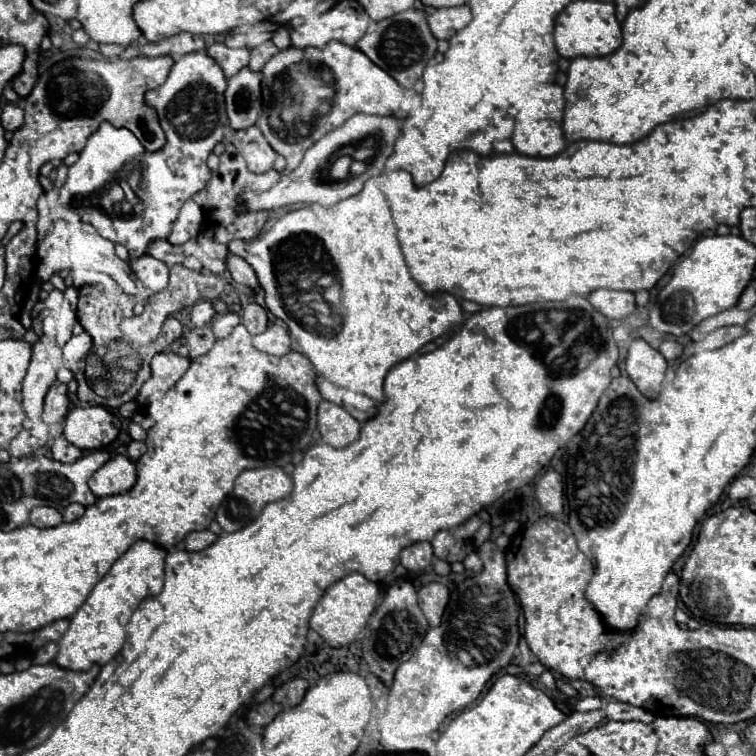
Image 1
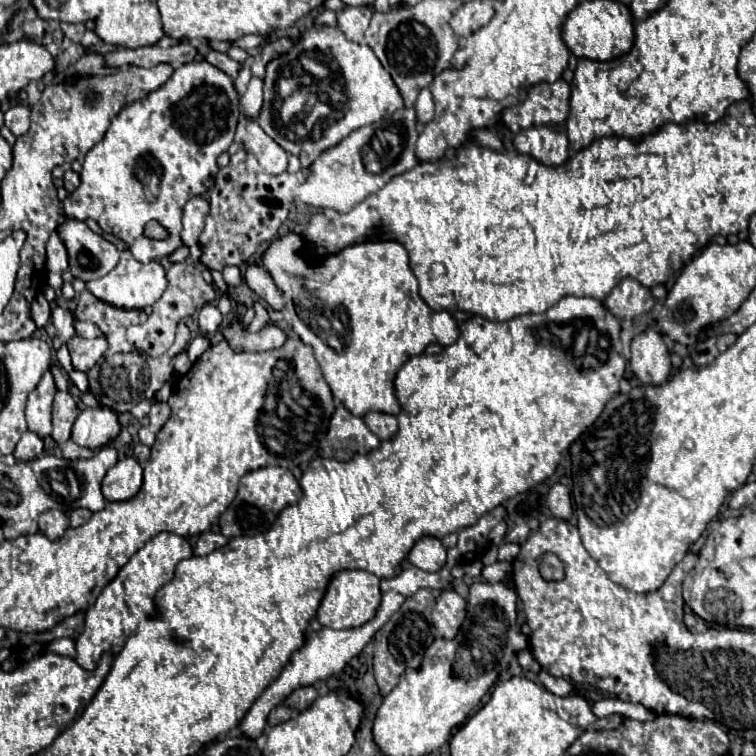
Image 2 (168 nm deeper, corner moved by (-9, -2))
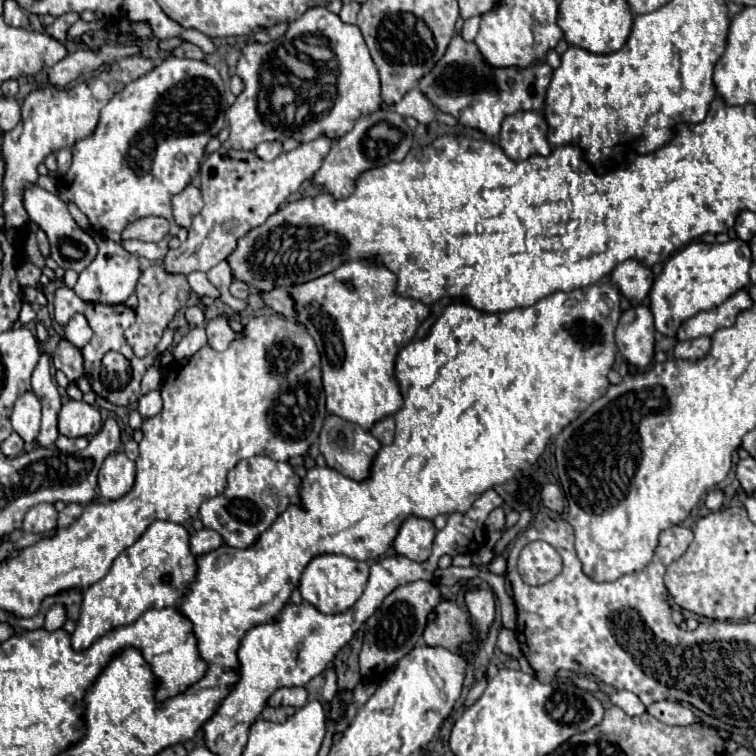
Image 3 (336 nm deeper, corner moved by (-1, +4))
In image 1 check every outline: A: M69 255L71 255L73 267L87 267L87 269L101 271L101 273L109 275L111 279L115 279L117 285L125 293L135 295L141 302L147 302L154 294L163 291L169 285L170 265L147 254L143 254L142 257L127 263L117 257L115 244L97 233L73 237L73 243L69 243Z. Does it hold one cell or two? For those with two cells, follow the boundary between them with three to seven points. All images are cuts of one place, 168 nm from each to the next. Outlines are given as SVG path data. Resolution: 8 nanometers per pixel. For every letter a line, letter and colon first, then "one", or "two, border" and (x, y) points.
A: two, border (130, 263), (134, 274), (154, 293)

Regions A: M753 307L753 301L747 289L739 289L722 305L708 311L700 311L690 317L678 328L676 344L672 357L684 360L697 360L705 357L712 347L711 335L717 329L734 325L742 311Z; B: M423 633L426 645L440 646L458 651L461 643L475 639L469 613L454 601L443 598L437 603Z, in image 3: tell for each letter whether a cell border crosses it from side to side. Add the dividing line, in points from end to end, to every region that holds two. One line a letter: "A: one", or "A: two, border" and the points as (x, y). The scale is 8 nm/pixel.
A: two, border (710, 336), (702, 335), (676, 342)
B: one

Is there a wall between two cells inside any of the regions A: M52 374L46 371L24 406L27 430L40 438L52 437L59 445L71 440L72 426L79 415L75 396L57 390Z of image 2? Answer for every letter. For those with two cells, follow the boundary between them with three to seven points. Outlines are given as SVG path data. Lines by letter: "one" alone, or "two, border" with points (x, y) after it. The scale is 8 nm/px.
A: two, border (57, 390), (53, 394), (51, 405), (50, 435)

